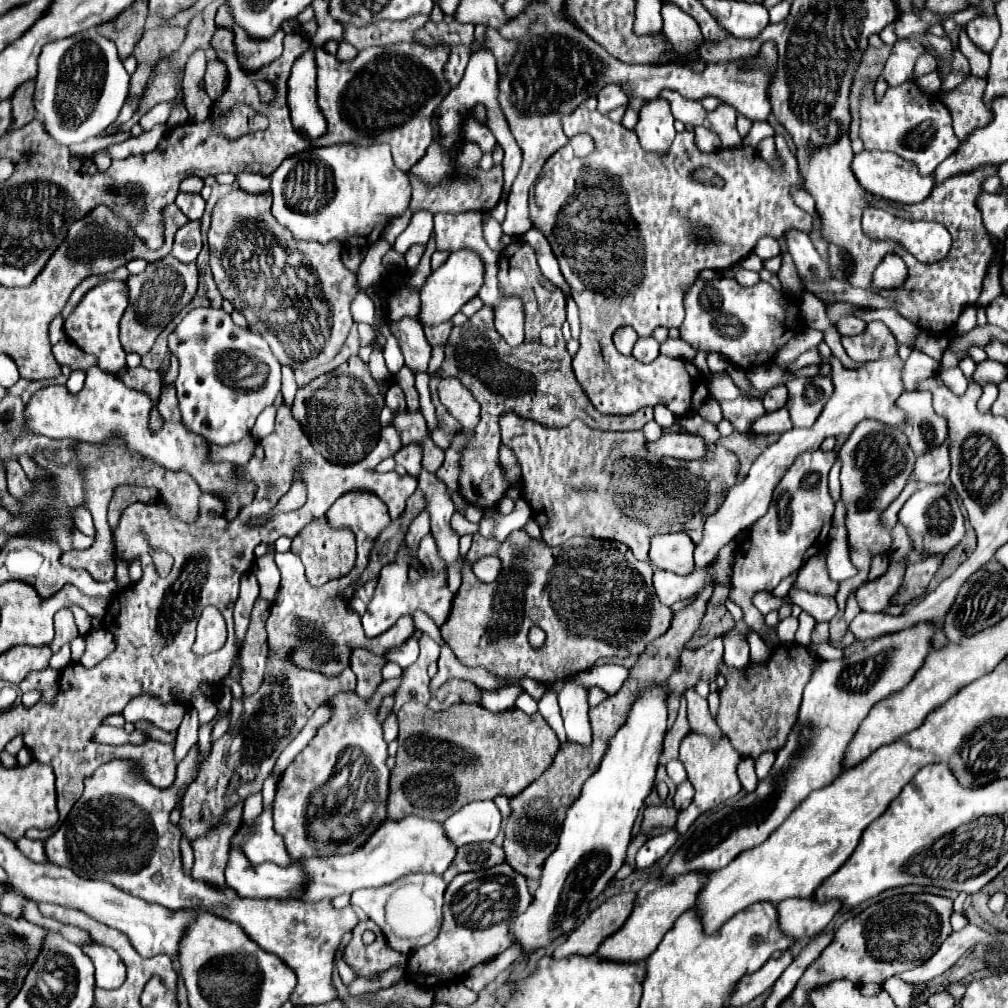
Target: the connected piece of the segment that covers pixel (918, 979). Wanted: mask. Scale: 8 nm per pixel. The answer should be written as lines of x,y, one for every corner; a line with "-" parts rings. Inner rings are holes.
967,925
965,929
953,933
943,945
941,949
929,959
925,961
923,965
919,965
917,969
911,969
911,971
903,971
899,973
897,977
905,983
915,983
915,985
921,985
921,983
927,983
939,975
943,975
947,969
951,969
969,949
973,949
977,943
985,943
993,949
997,949
999,945
995,943
995,937
987,935
985,931
981,931
979,927
975,925

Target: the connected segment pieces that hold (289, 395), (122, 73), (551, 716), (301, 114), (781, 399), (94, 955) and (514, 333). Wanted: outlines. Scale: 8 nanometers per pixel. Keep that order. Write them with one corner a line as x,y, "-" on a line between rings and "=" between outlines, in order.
283,367
283,387
281,387
281,393
283,393
283,399
285,399
285,405
291,407
293,405
293,399
295,399
295,393
297,393
297,383
295,383
295,375
293,375
293,369
291,367
=
97,29
81,31
79,35
51,41
43,47
39,57
39,73
37,73
37,87
35,87
35,109
37,119
43,121
47,133
59,143
59,145
71,145
81,143
91,135
103,133
119,115
129,87
129,73
125,71
117,47
111,39
97,33
=
546,691
545,695
541,697
541,701
539,701
539,713
553,727
553,731
559,737
559,741
561,743
567,743
567,735
565,735
565,729
563,729
563,719
561,719
558,698
553,691
=
313,51
303,53
291,69
287,95
295,129
309,137
319,137
325,133
325,117
321,115
315,99
315,71
317,65
=
785,385
771,387
771,389
763,395
763,405
765,405
767,411
781,409
785,403
787,403
787,387
785,387
=
85,945
83,951
95,965
95,981
103,989
117,989
125,981
125,967
115,949
105,945
=
511,297
511,313
495,313
497,331
505,337
507,343
519,345
523,341
523,307
521,301

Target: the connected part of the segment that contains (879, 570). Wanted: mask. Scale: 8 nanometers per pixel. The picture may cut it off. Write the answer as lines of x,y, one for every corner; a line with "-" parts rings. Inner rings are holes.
879,553
873,557
868,574
869,580
876,579
885,573
888,568
888,560
885,558
888,558
886,553

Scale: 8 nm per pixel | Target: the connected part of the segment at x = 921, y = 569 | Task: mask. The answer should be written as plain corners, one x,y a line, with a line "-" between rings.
931,555
925,559
925,563
919,563
919,565
907,565
907,573
905,573
905,579
903,579
903,585
899,589
899,595
897,595
897,603
909,603
911,599
919,597
931,577
935,575
935,571
939,569
941,565
941,557
939,555

